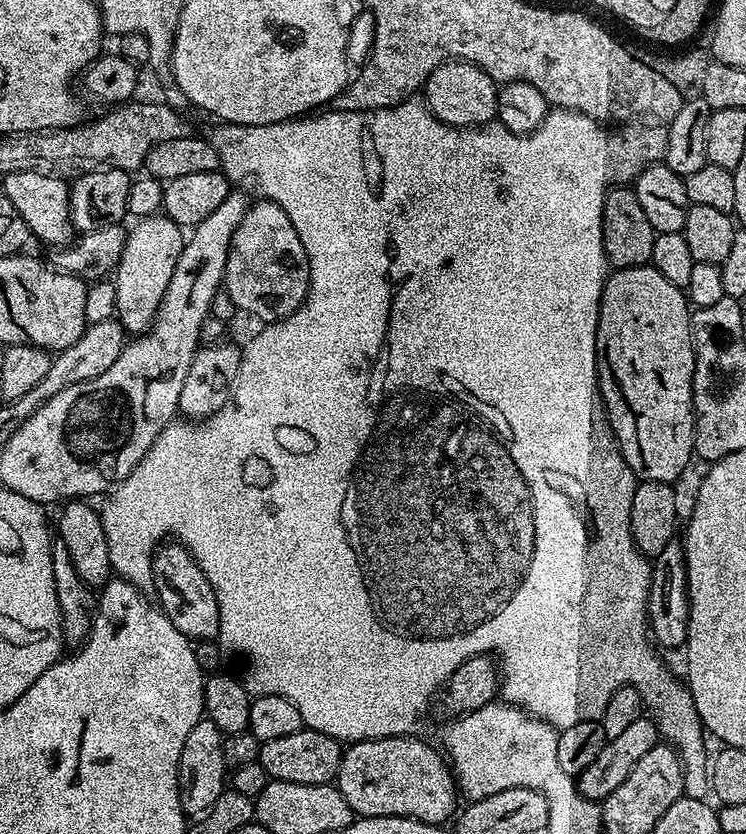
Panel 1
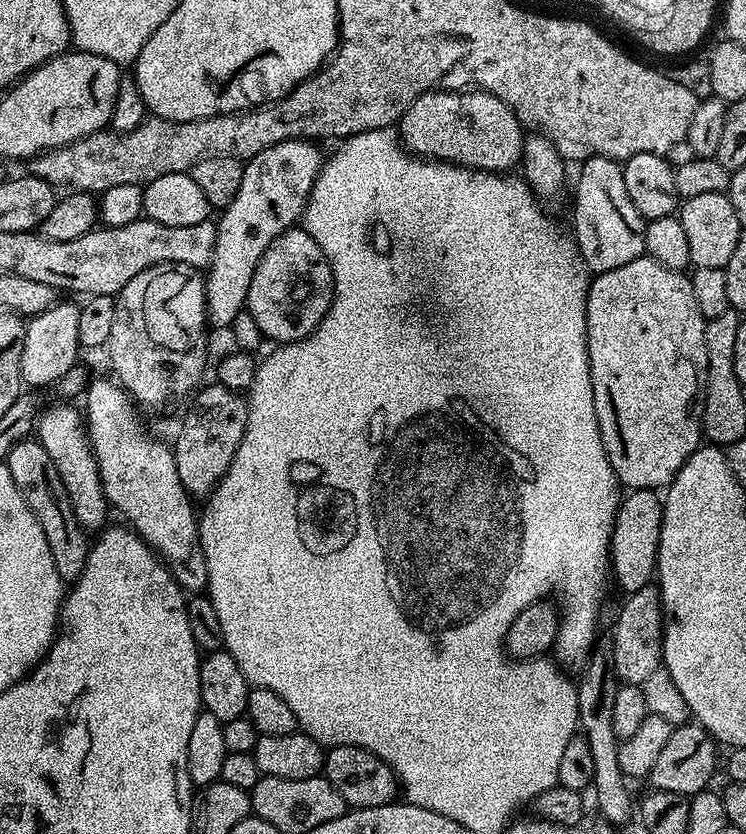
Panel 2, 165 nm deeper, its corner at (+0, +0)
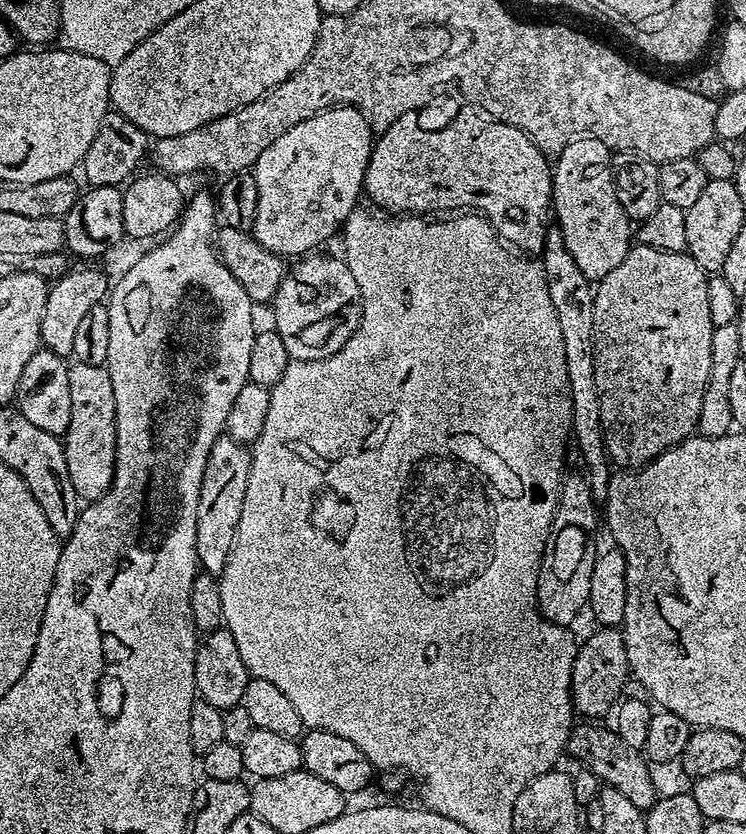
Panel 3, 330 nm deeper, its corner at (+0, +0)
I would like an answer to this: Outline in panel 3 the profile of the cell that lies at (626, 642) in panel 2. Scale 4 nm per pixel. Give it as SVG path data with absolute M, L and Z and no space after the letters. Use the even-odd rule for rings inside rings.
M603 626L595 629L597 632L585 644L581 643L576 650L576 661L572 664L572 707L584 718L604 718L613 711L614 705L621 699L624 687L630 684L630 669L628 667L628 654L623 631L619 627L606 628Z

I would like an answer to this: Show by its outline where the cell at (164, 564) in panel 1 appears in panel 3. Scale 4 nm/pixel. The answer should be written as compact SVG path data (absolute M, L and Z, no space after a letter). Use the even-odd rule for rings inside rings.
M76 362L69 367L68 373L70 374L70 426L64 431L62 437L64 453L66 454L66 470L70 470L70 483L73 484L77 497L79 497L81 501L91 502L94 500L101 500L106 494L106 490L112 487L114 462L116 461L116 407L114 406L114 382L110 382L108 369L102 364L82 364Z

